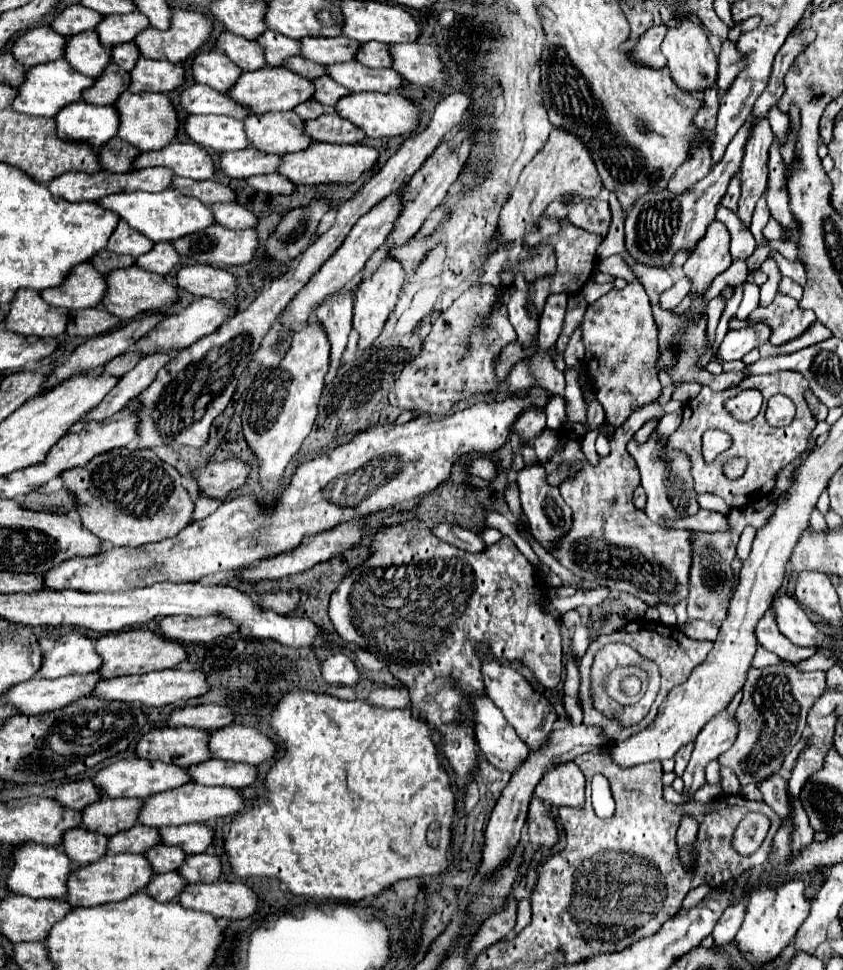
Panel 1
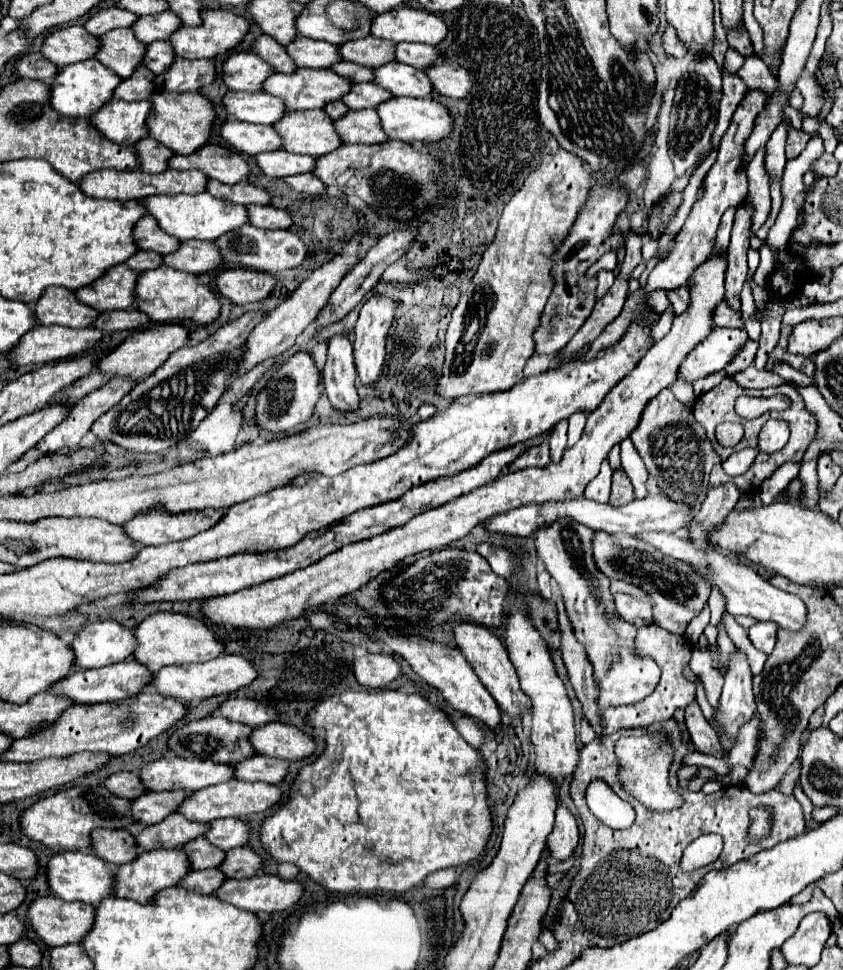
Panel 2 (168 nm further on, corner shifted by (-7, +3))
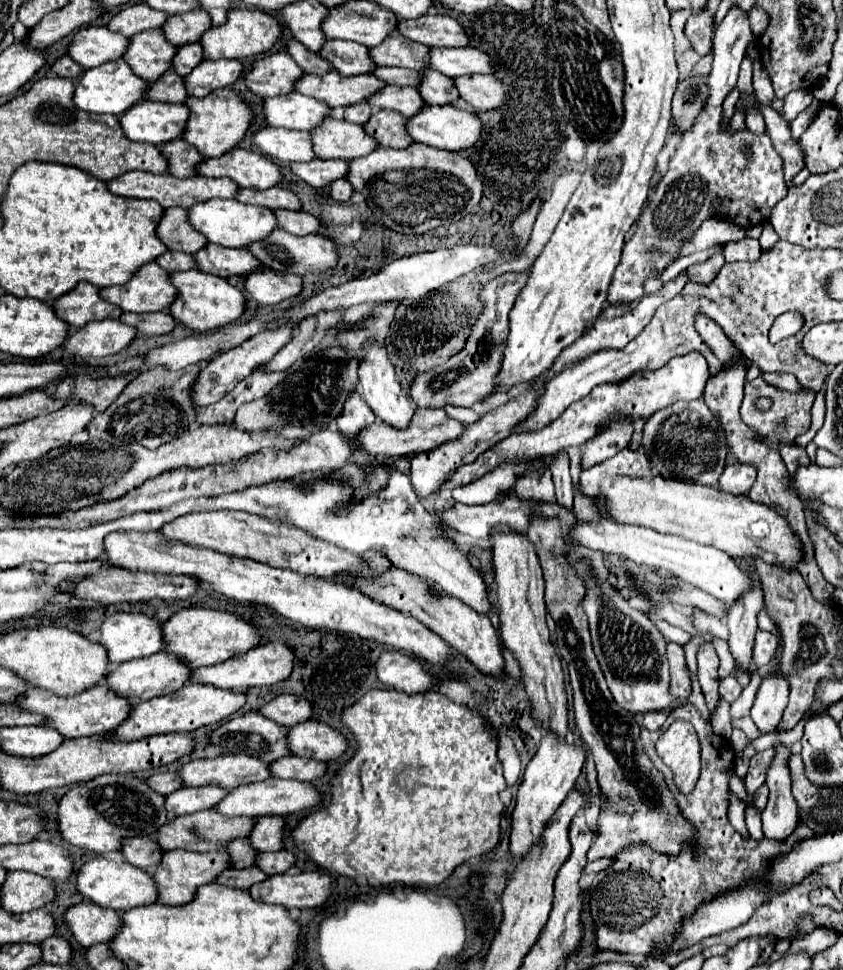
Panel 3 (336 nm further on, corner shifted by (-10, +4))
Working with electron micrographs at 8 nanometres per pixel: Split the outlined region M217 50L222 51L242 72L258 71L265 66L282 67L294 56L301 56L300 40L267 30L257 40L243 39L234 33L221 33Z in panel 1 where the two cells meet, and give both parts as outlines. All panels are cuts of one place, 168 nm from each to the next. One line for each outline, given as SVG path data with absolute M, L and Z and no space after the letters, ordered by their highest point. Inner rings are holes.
M221 33L217 38L217 50L222 51L242 72L258 71L267 66L264 49L257 40L243 39L234 33Z
M267 30L257 42L264 49L266 64L269 67L282 67L294 56L301 56L300 40L285 37L277 31Z

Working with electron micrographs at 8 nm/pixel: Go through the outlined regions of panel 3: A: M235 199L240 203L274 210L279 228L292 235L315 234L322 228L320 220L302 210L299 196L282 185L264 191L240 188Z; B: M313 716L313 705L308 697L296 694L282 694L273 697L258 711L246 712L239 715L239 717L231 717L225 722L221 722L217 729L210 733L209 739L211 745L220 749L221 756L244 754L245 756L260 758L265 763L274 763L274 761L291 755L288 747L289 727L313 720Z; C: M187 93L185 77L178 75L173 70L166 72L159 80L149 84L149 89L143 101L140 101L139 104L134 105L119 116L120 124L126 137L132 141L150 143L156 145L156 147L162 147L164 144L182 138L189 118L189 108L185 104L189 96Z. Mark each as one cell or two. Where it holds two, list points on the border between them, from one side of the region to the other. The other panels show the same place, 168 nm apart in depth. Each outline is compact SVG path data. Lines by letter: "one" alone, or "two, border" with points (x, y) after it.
A: two, border (274, 210), (278, 208), (301, 210)
B: two, border (257, 711), (273, 720), (288, 728)
C: two, border (145, 98), (165, 102), (182, 102), (184, 104)

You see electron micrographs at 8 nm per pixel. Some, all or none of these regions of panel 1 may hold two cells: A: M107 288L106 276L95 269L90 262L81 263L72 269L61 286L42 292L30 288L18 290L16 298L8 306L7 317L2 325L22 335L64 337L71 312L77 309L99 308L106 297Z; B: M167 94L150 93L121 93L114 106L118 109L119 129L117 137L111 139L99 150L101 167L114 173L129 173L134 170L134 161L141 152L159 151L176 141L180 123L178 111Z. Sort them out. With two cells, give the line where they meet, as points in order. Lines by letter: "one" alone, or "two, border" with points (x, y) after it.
A: two, border (40, 292), (39, 294), (48, 303), (53, 306), (62, 306), (71, 311)
B: two, border (117, 136), (127, 140), (141, 151)

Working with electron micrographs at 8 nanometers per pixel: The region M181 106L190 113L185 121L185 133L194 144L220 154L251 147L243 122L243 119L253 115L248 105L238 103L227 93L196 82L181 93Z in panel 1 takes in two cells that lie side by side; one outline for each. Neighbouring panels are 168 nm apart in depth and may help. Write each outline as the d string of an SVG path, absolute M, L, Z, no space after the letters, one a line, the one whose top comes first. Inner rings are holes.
M199 84L188 86L181 93L181 106L190 114L225 116L243 121L253 115L248 105L242 105L231 99L227 93Z
M190 114L185 133L194 144L220 154L251 147L244 122L231 117Z

